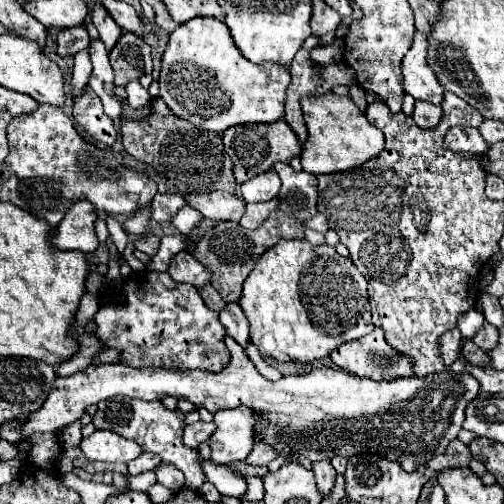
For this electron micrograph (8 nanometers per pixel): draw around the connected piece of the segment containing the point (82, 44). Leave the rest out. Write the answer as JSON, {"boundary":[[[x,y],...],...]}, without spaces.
{"boundary":[[[74,26],[74,28],[64,28],[58,34],[58,54],[60,56],[74,56],[76,52],[88,48],[90,36],[84,26]]]}

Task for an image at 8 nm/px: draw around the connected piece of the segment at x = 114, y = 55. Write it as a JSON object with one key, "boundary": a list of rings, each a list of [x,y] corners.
{"boundary":[[[122,34],[110,50],[110,64],[114,68],[114,86],[126,86],[130,80],[152,72],[150,46],[136,34]]]}

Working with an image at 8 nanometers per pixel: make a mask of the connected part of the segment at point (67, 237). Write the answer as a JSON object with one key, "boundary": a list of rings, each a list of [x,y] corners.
{"boundary":[[[76,202],[62,218],[62,222],[52,228],[50,244],[58,250],[78,250],[78,252],[94,252],[98,246],[98,238],[94,232],[94,206],[90,202]]]}

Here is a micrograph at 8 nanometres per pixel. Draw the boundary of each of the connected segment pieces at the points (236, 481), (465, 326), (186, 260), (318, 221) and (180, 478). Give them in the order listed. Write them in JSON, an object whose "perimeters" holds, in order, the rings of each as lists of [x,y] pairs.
{"perimeters":[[[[202,462],[202,466],[204,466],[208,482],[212,482],[216,486],[216,490],[220,492],[220,496],[240,498],[246,492],[244,476],[236,474],[232,468],[218,466],[214,462]]],[[[470,310],[458,318],[458,330],[466,338],[472,338],[480,330],[480,326],[484,326],[484,316],[478,310]]],[[[186,250],[184,254],[176,254],[176,258],[172,258],[168,272],[176,282],[188,282],[194,286],[210,284],[212,278],[208,270],[204,270],[204,266],[200,266],[200,262],[196,262],[196,258],[192,258],[192,254]]],[[[316,214],[314,218],[306,220],[304,226],[312,228],[312,230],[316,230],[316,232],[322,232],[322,234],[326,234],[326,230],[328,230],[328,222],[326,222],[326,218],[324,218],[322,214]]],[[[162,462],[162,466],[158,466],[154,474],[162,486],[166,486],[174,492],[184,486],[184,474],[180,474],[180,470],[176,470],[174,466],[168,466],[166,462]]]]}

